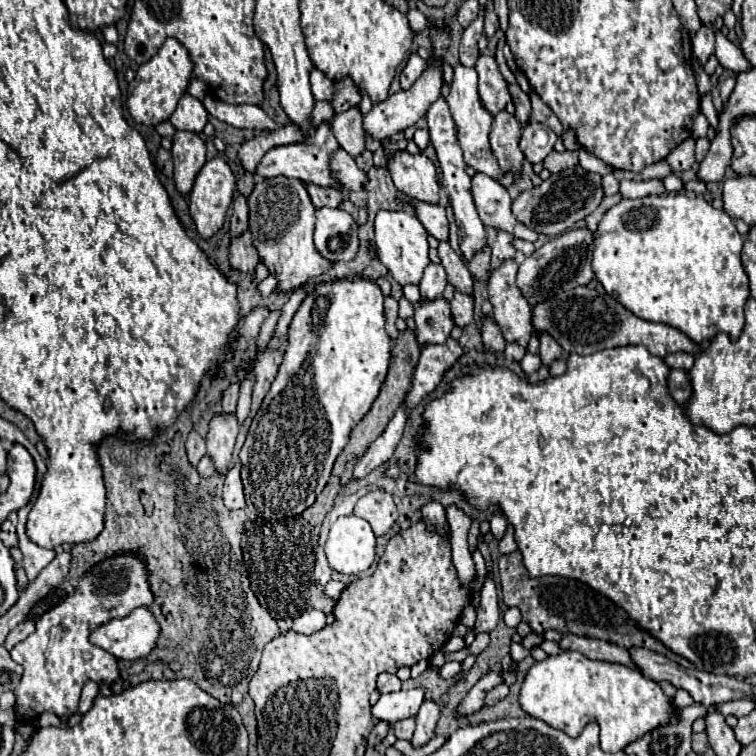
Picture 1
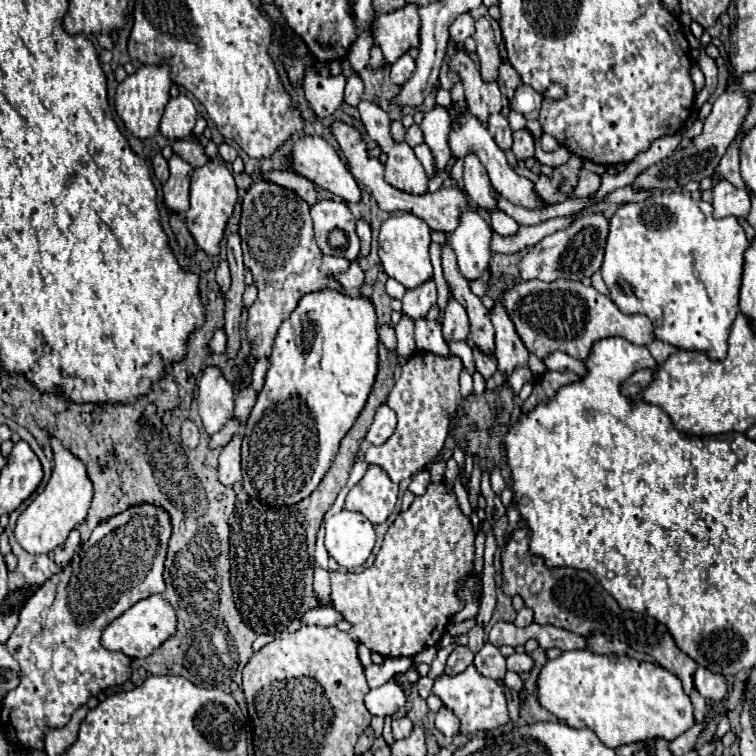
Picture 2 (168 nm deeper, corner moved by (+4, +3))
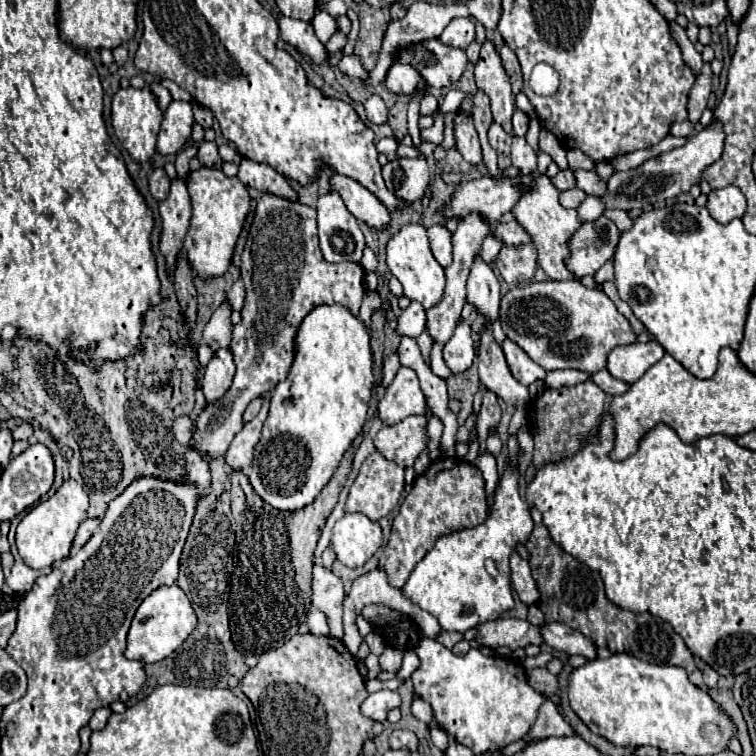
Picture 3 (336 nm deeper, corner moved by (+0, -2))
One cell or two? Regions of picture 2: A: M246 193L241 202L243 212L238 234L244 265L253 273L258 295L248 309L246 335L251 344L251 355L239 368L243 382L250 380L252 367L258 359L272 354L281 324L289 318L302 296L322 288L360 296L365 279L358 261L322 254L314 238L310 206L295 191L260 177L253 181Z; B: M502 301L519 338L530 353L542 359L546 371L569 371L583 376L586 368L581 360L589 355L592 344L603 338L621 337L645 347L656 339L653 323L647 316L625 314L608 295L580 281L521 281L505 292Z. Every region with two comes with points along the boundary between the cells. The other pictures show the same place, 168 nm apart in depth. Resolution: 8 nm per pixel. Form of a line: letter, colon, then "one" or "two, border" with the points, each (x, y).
A: two, border (350, 261), (345, 270), (339, 271), (333, 276), (344, 291)
B: two, border (541, 358), (547, 353), (559, 350), (580, 360)

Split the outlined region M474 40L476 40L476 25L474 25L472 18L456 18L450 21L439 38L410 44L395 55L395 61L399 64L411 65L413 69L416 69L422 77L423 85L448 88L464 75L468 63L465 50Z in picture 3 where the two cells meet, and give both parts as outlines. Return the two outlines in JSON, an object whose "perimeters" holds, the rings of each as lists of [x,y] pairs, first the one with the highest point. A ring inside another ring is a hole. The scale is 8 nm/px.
{"perimeters":[[[[469,17],[453,19],[443,30],[439,39],[445,45],[466,50],[470,43],[476,40],[476,25]]],[[[439,38],[419,41],[395,55],[399,64],[411,65],[422,77],[423,85],[449,87],[457,82],[468,63],[465,50],[445,45]]]]}

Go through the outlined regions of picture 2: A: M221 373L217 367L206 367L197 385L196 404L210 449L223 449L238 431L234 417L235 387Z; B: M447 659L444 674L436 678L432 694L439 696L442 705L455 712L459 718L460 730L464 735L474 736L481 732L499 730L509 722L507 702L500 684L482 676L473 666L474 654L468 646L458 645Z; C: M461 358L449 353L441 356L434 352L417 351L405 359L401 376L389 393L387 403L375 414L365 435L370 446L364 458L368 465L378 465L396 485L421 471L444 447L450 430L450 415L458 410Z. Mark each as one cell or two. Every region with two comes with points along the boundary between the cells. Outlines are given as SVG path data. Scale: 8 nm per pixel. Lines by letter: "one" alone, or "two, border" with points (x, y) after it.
A: two, border (234, 417), (220, 429), (207, 438)
B: two, border (472, 664), (454, 675), (444, 674)
C: two, border (386, 403), (395, 415), (396, 423), (394, 430), (381, 444), (370, 445)

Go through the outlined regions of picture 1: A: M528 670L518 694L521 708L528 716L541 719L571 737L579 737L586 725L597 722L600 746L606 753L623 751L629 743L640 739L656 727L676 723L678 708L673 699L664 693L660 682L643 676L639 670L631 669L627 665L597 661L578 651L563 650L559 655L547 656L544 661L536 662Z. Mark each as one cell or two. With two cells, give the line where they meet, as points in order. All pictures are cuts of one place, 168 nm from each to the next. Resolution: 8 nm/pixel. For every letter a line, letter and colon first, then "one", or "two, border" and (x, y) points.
A: one

